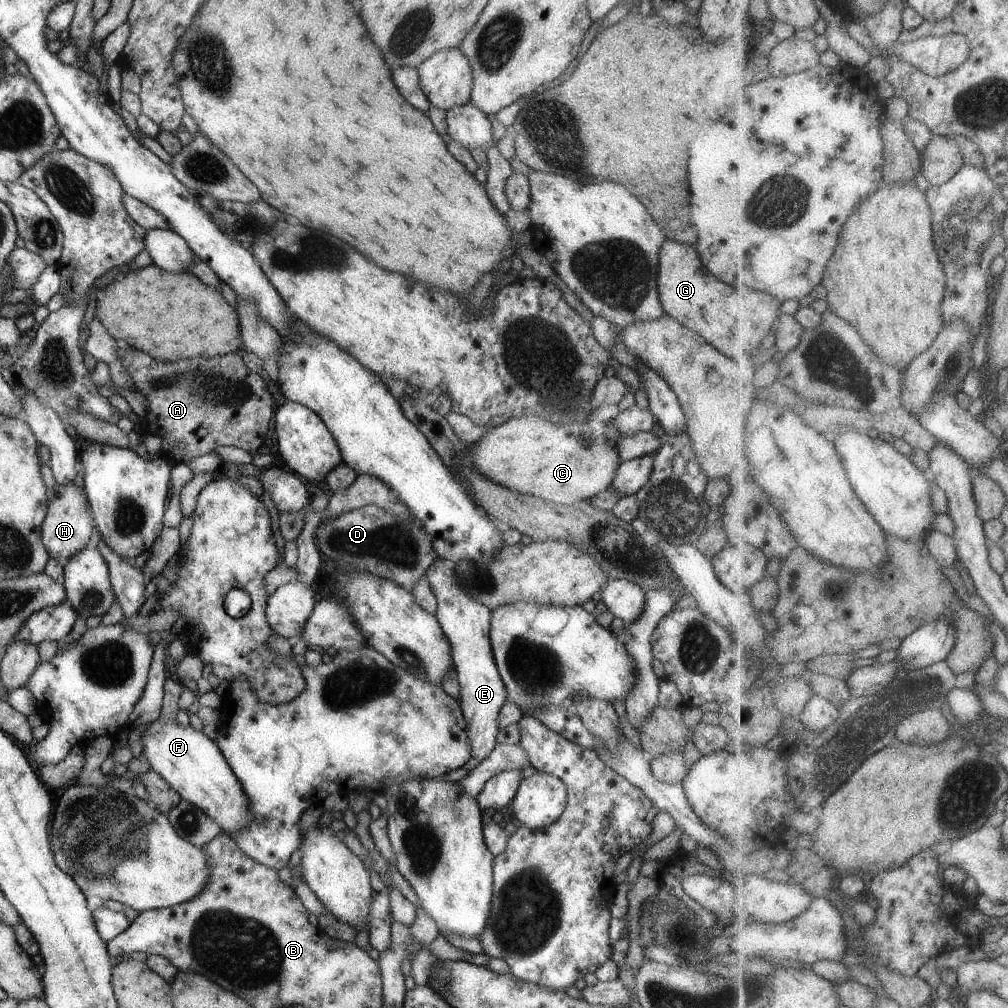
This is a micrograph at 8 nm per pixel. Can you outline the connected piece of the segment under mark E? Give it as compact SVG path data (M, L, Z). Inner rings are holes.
M437 558L428 567L424 576L432 585L437 598L434 614L451 646L453 670L459 682L459 703L466 719L472 757L484 760L498 742L500 709L508 702L507 690L496 666L491 640L491 610L474 602L457 582L455 564Z

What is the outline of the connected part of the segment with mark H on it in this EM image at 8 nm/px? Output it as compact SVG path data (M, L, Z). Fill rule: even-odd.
M81 480L73 484L56 483L47 488L48 510L41 524L41 539L48 554L56 560L70 560L77 552L86 548L92 538L95 522L91 513L87 496L82 490Z

